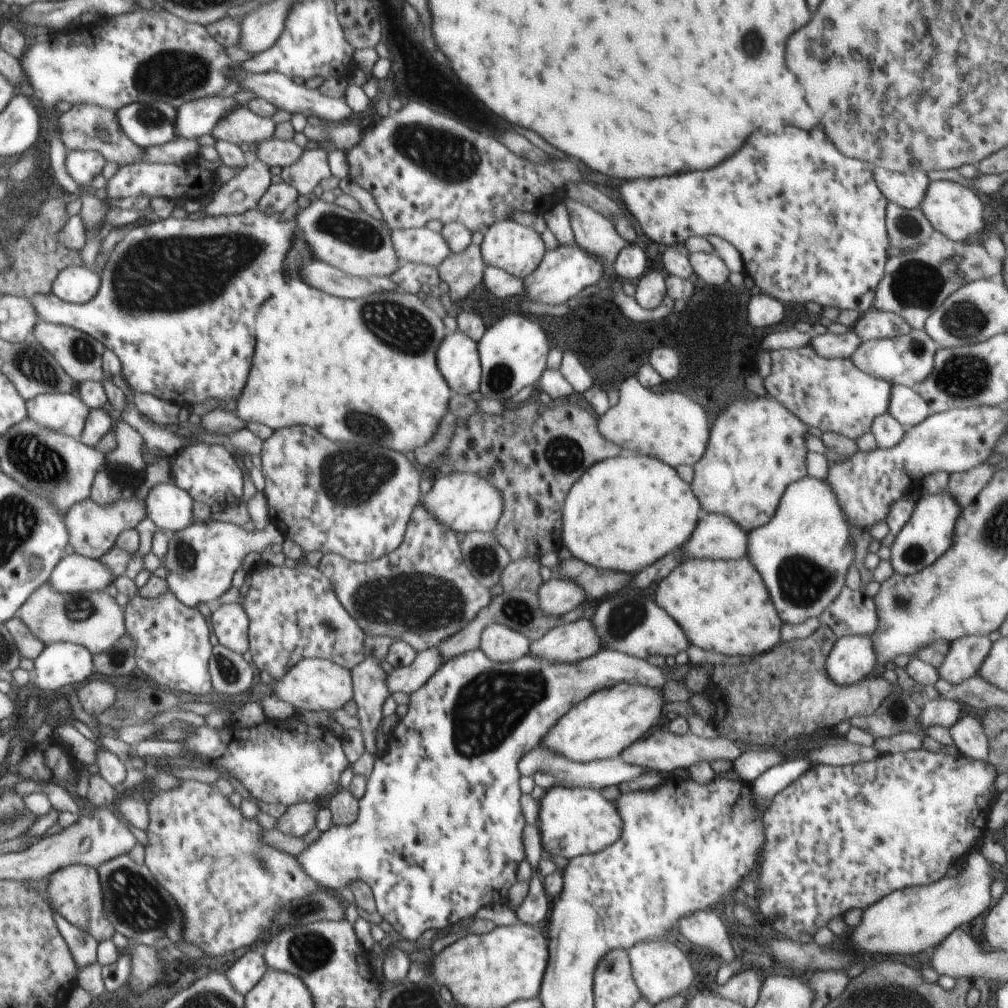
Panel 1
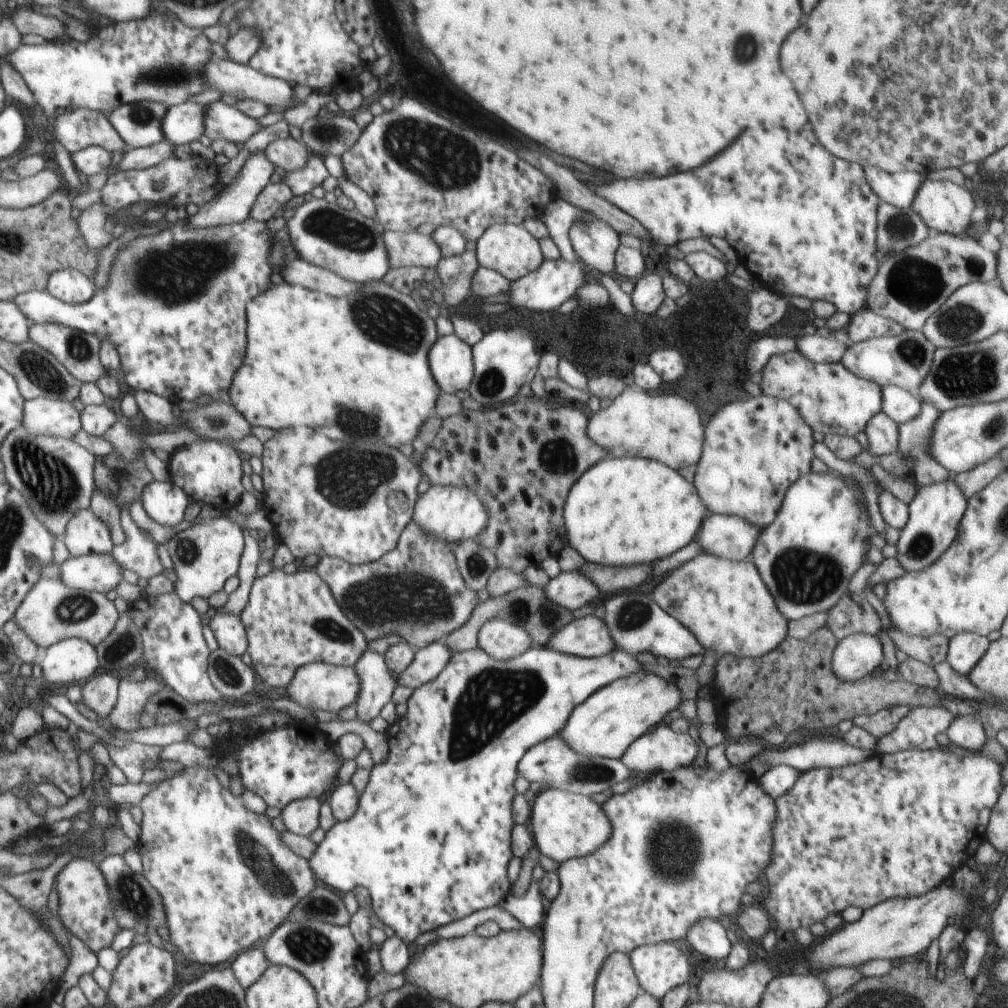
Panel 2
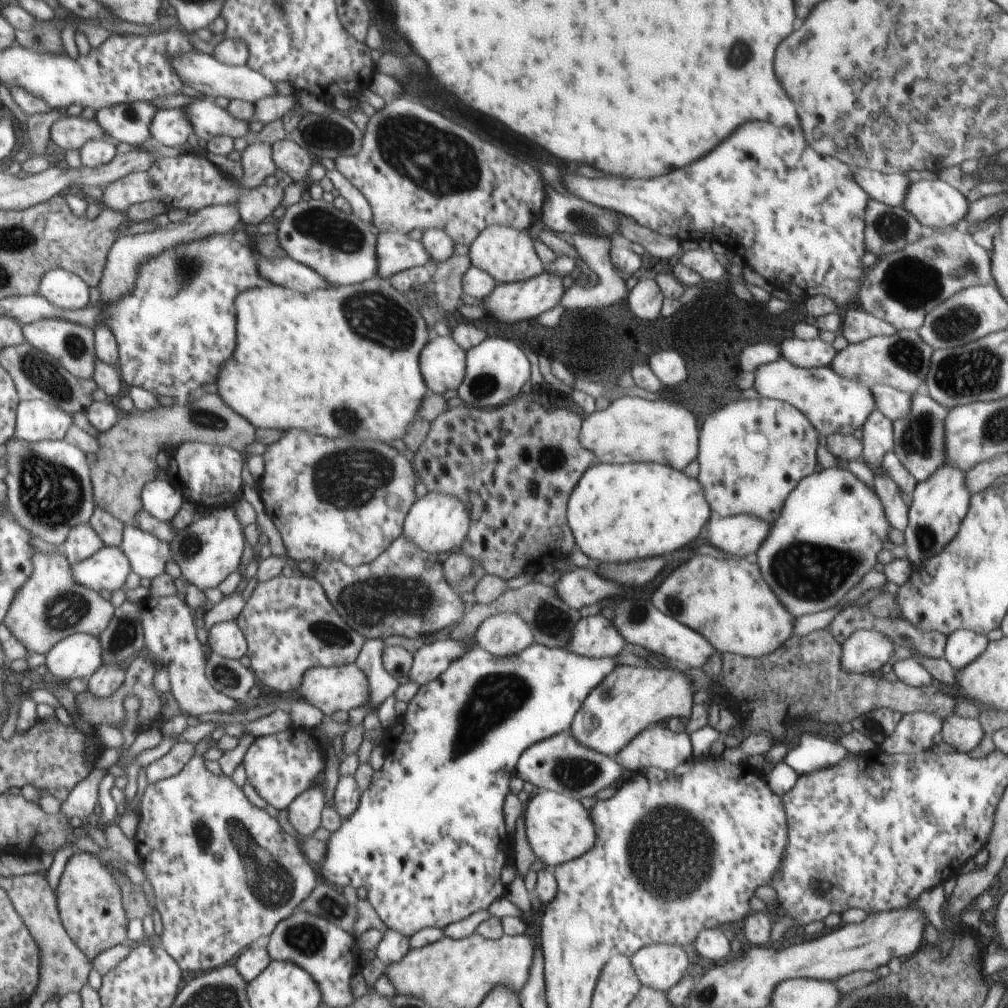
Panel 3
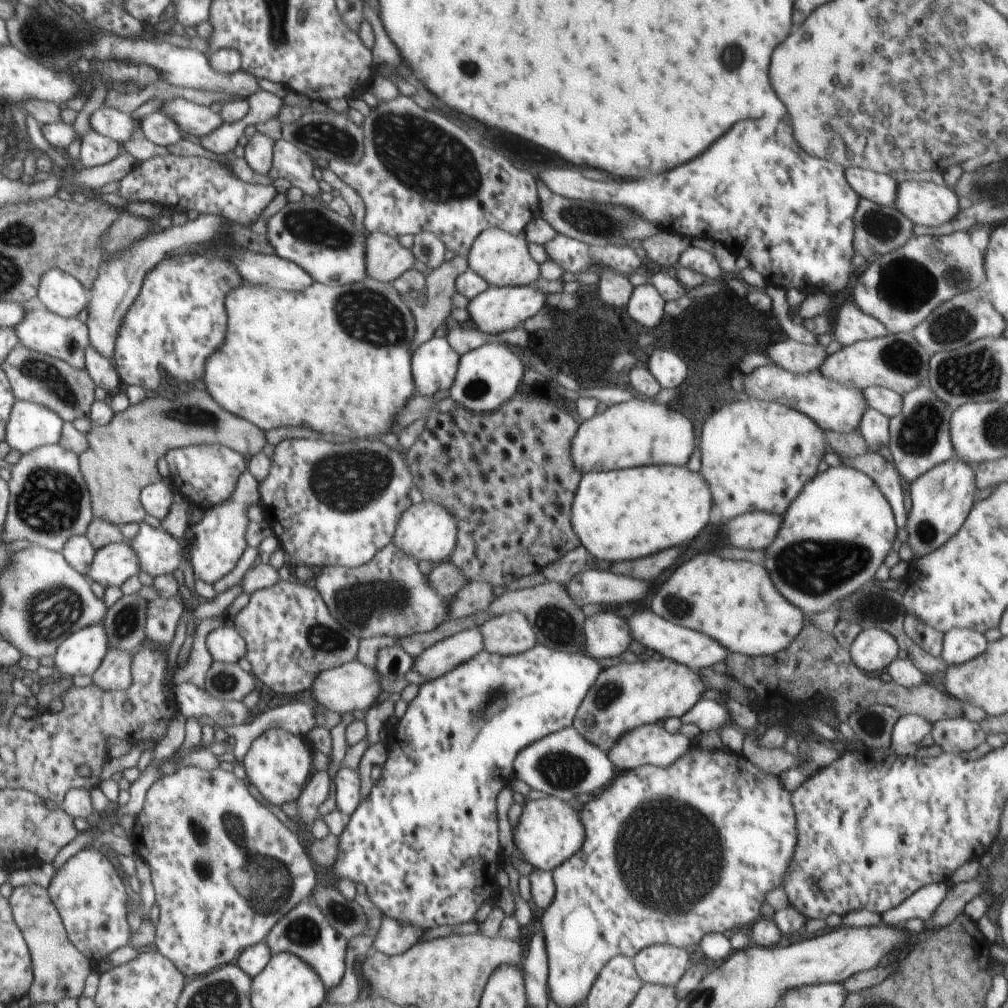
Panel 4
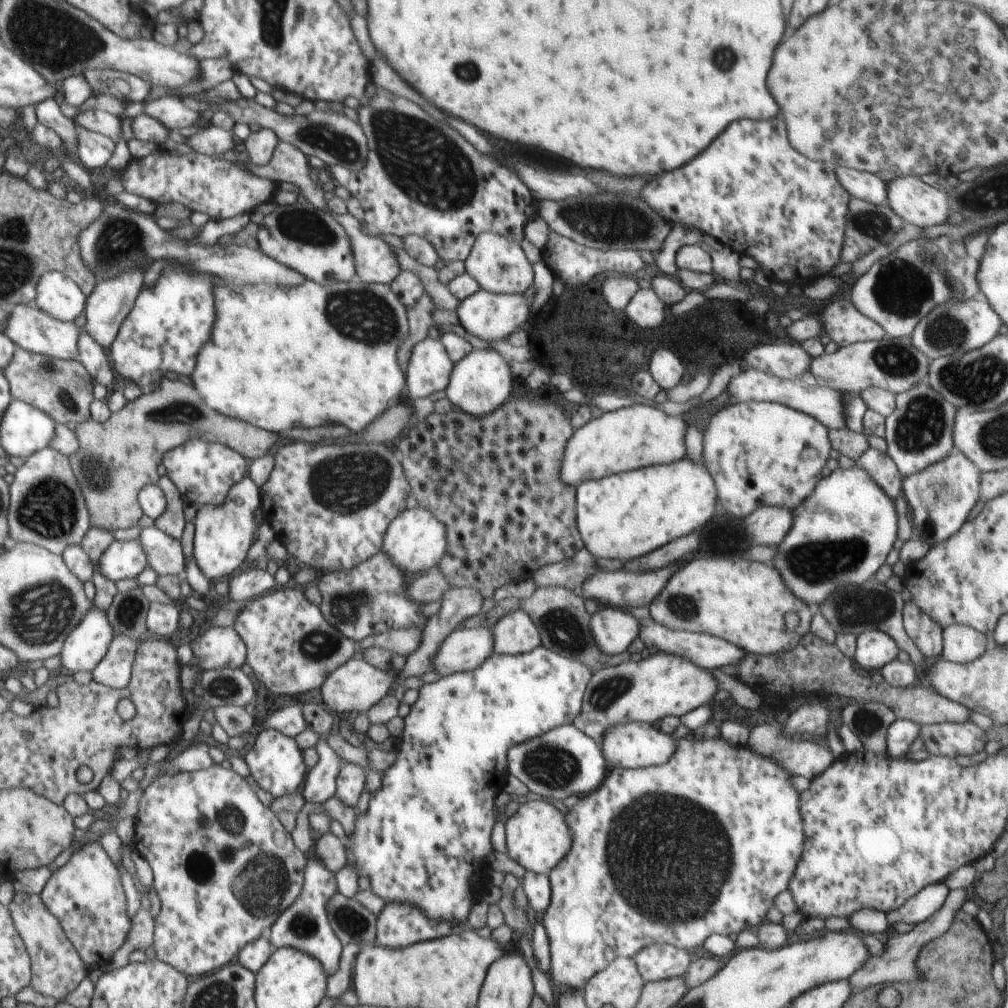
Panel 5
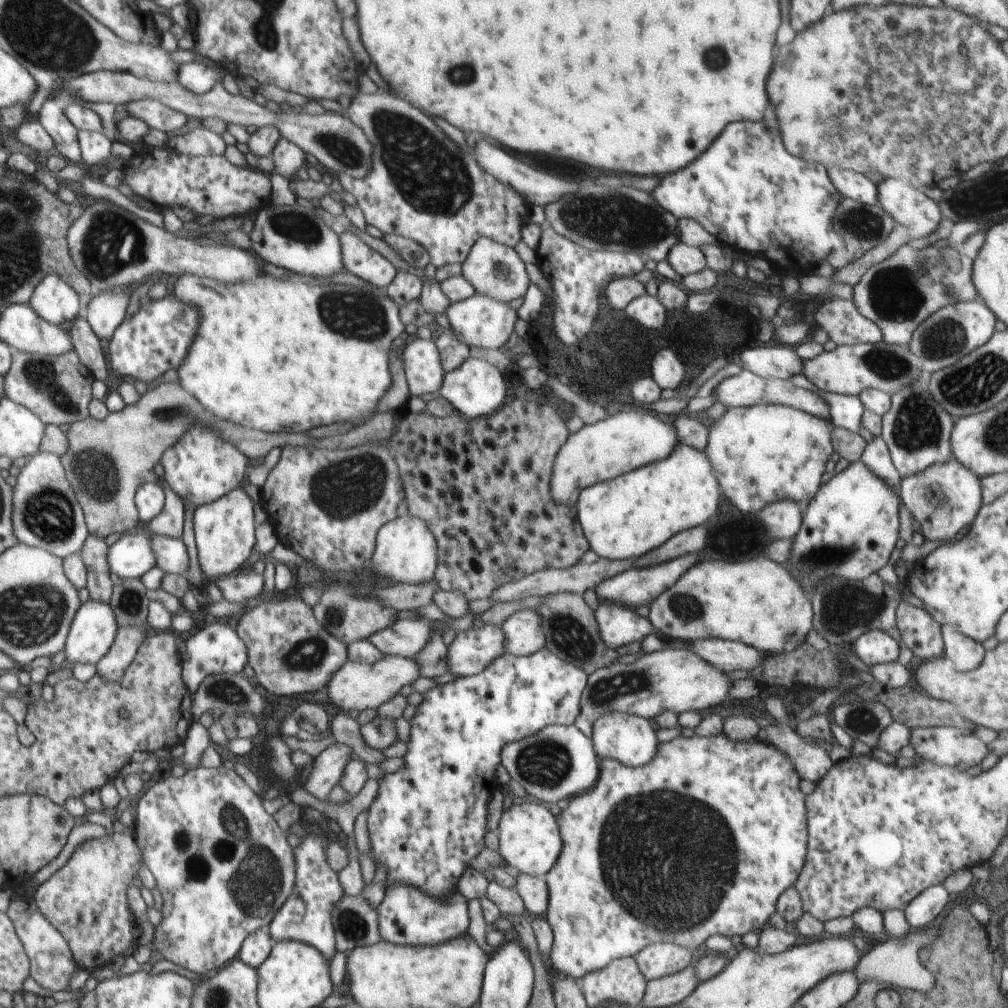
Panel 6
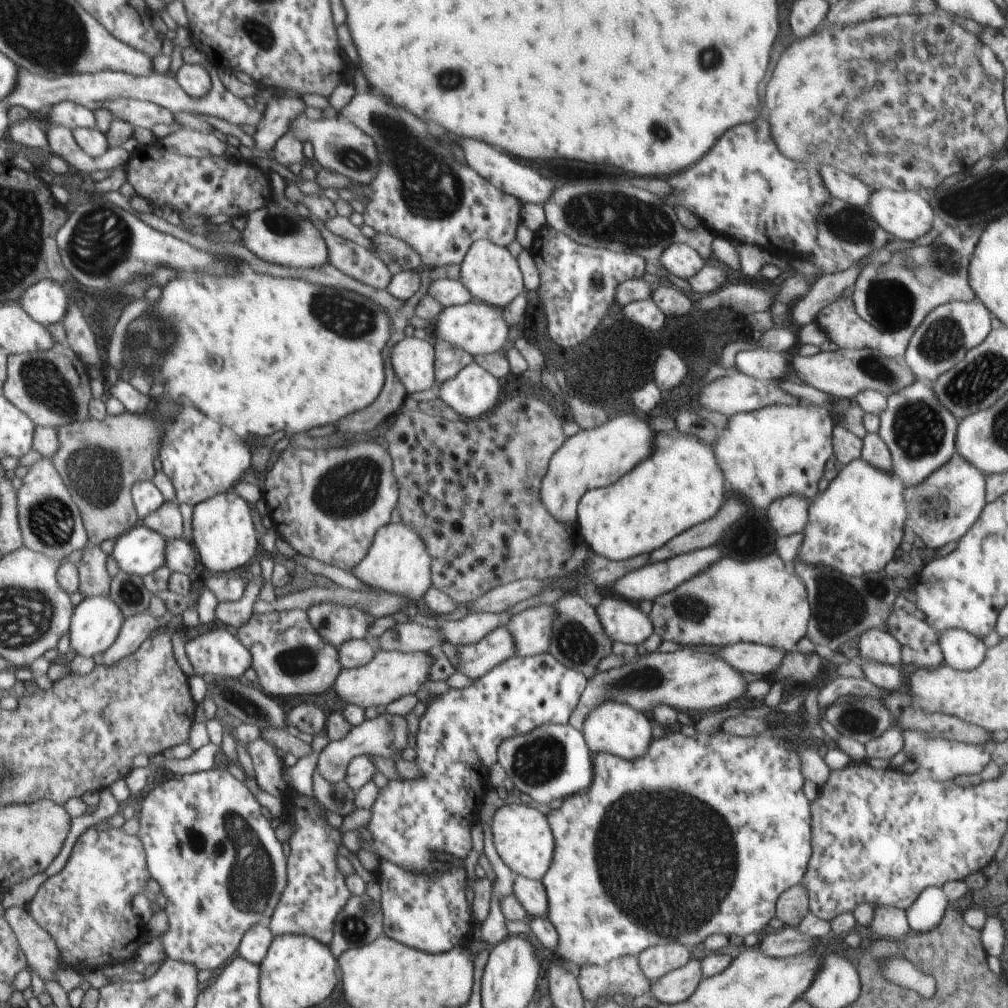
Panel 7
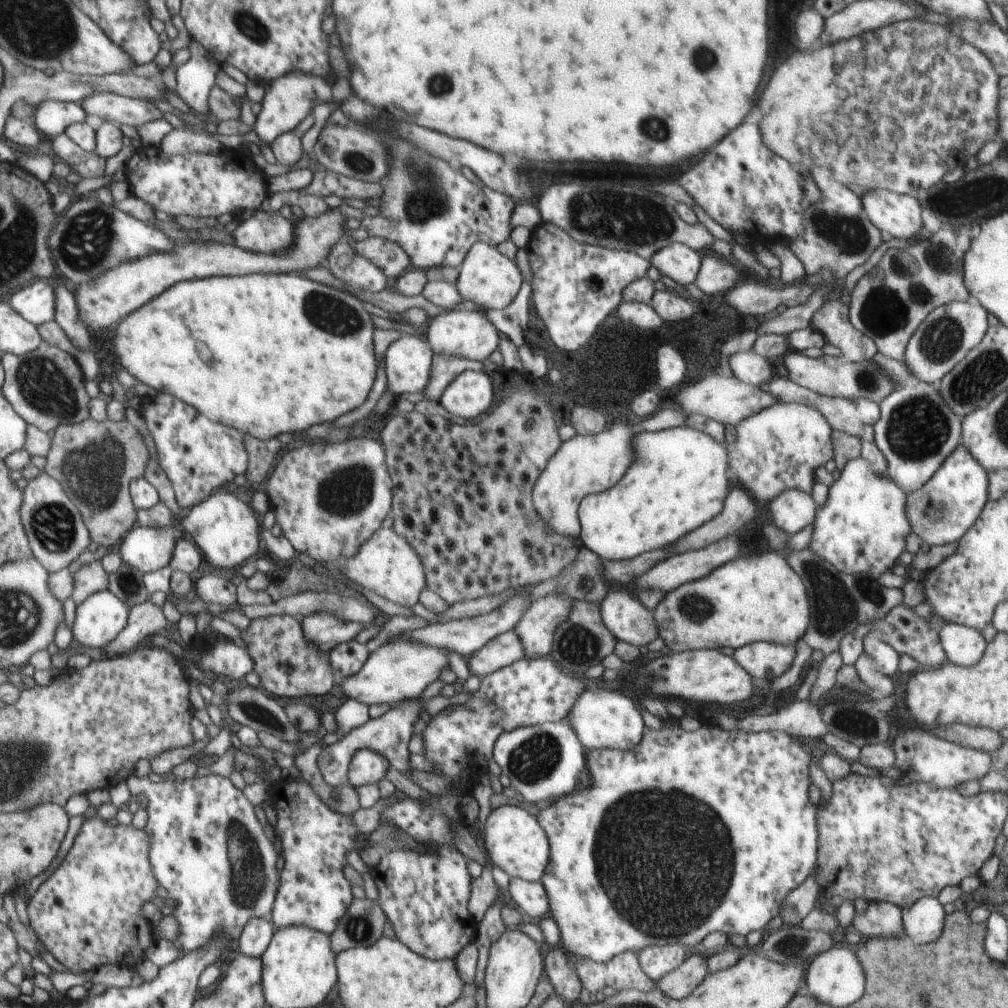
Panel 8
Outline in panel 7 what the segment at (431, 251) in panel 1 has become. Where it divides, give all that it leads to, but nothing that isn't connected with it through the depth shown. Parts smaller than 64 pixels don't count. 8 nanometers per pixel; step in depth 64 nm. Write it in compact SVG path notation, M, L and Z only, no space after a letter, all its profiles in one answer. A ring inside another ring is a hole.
M326 231L324 235L332 266L350 278L378 290L388 288L393 277L392 272L376 254L356 242L334 235L331 231Z

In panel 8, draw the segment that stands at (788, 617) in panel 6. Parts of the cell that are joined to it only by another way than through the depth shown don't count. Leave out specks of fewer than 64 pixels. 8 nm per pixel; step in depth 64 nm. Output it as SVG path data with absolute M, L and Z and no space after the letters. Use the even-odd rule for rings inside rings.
M775 550L738 556L700 580L666 593L654 610L658 634L672 653L742 648L750 642L792 644L802 639L810 614L806 588L788 561Z

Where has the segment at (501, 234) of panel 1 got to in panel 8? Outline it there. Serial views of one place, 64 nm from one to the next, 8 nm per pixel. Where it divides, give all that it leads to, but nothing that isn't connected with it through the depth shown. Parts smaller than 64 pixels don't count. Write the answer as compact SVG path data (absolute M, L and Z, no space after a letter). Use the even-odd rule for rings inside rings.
M478 242L466 253L462 264L459 266L456 290L462 296L462 300L474 302L489 310L502 310L510 304L522 286L522 274L518 270L514 260L507 258L498 251L495 246Z

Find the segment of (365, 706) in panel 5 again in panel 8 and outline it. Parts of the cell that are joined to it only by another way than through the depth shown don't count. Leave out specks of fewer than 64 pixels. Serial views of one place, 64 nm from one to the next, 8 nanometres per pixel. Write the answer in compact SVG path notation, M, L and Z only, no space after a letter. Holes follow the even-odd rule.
M391 640L368 654L358 674L342 680L342 692L349 699L359 700L366 706L372 704L390 704L392 706L404 700L420 698L422 692L436 680L440 680L440 672L450 668L448 648L434 648L428 644Z

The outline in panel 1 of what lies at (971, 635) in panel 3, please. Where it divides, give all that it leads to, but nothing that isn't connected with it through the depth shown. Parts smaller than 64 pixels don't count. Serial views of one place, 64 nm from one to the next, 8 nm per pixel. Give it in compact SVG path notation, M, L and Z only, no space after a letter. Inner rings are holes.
M964 636L957 639L950 644L946 659L938 667L940 680L958 685L978 675L991 652L991 646L991 641L986 636Z

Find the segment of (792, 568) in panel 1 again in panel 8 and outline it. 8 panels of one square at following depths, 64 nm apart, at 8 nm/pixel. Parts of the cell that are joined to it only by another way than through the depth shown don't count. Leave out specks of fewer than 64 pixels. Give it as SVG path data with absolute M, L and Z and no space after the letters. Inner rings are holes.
M862 458L851 460L841 470L838 480L830 486L826 502L822 506L817 506L809 549L846 574L862 574L869 580L878 579L886 570L894 568L900 554L906 550L908 536L913 533L906 513L906 495L907 493L894 480L866 466Z

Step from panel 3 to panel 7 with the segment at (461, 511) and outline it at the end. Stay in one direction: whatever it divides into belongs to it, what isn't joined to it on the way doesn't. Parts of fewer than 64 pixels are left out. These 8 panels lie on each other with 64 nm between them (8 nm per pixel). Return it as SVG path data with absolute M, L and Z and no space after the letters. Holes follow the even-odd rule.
M402 522L388 523L379 528L376 531L374 540L372 540L370 550L366 552L365 558L352 568L351 573L374 590L404 594L406 598L412 598L412 600L422 599L426 590L432 586L432 582L430 582L430 554L426 550L426 544L424 544L424 540L420 538L420 534L416 530L410 528L409 525L402 524Z

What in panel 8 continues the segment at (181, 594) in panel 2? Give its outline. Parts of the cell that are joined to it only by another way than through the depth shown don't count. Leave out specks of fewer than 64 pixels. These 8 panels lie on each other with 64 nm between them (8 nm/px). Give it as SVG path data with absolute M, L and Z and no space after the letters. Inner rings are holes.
M263 487L253 489L250 502L240 500L240 494L218 492L190 509L188 516L179 518L186 537L198 546L204 560L214 568L236 568L254 558L260 550L258 518L270 509L270 500Z

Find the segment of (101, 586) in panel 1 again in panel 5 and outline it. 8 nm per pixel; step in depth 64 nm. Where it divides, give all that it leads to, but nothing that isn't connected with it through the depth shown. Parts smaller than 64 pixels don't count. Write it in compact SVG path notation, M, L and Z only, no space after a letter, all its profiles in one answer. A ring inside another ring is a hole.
M140 540L112 541L94 565L98 566L98 572L104 578L118 582L126 578L136 579L146 570L148 560L144 548L140 546Z

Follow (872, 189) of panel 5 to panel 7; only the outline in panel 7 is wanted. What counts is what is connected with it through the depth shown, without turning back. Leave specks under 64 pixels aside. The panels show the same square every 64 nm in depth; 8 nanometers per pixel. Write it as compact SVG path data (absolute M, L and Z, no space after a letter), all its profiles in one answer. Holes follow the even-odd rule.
M818 168L818 172L820 172L830 196L842 200L844 204L848 204L852 208L865 206L867 209L872 190L869 186L864 186L864 182L860 182L858 178L845 172L838 172L837 168Z

